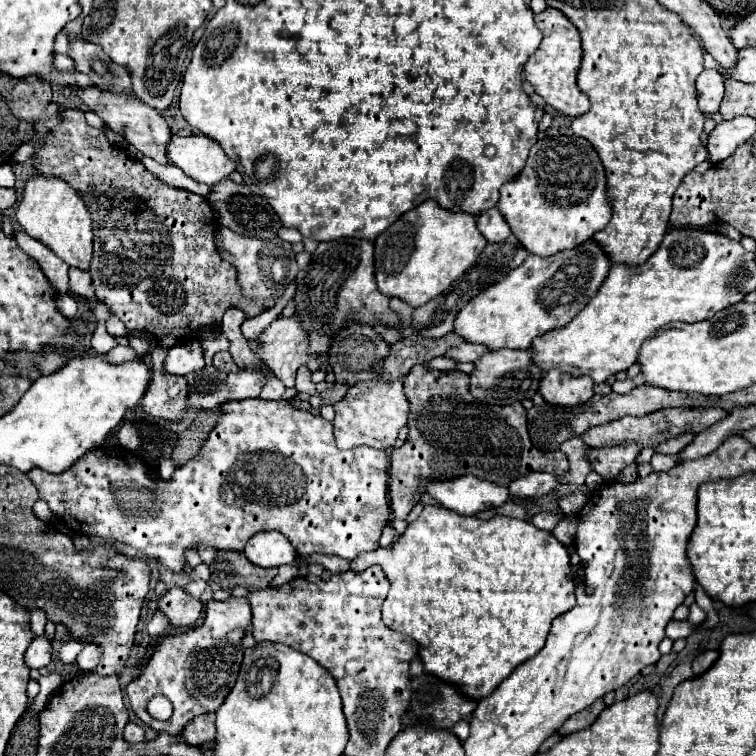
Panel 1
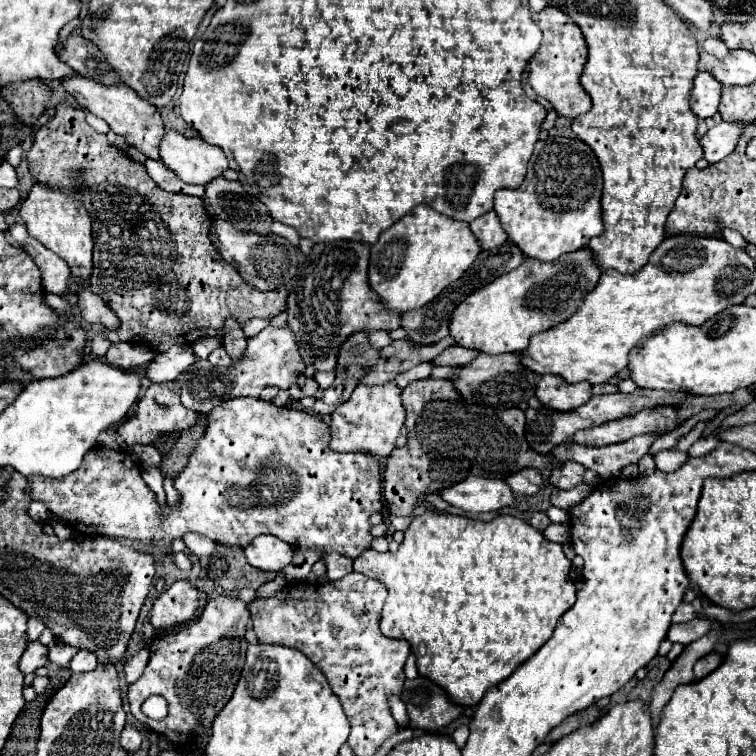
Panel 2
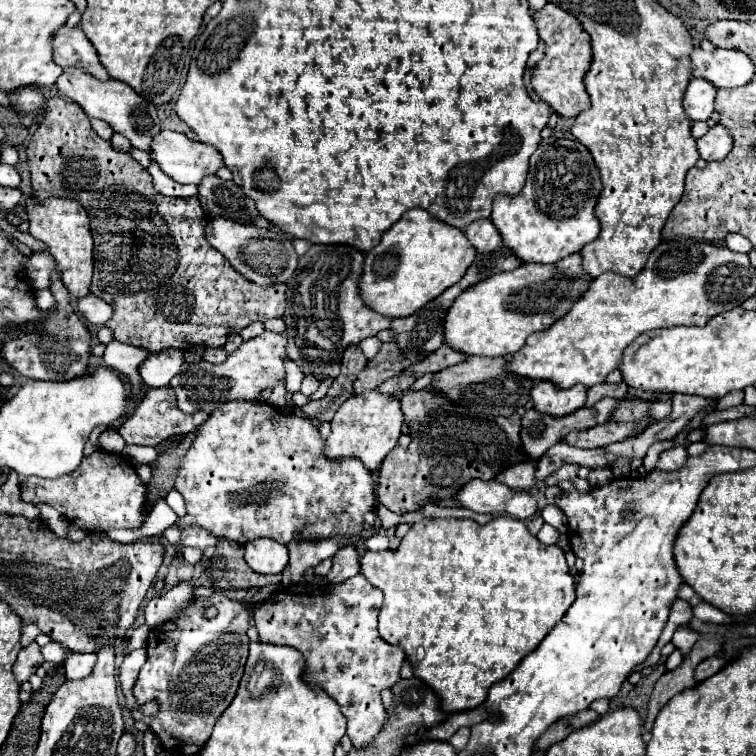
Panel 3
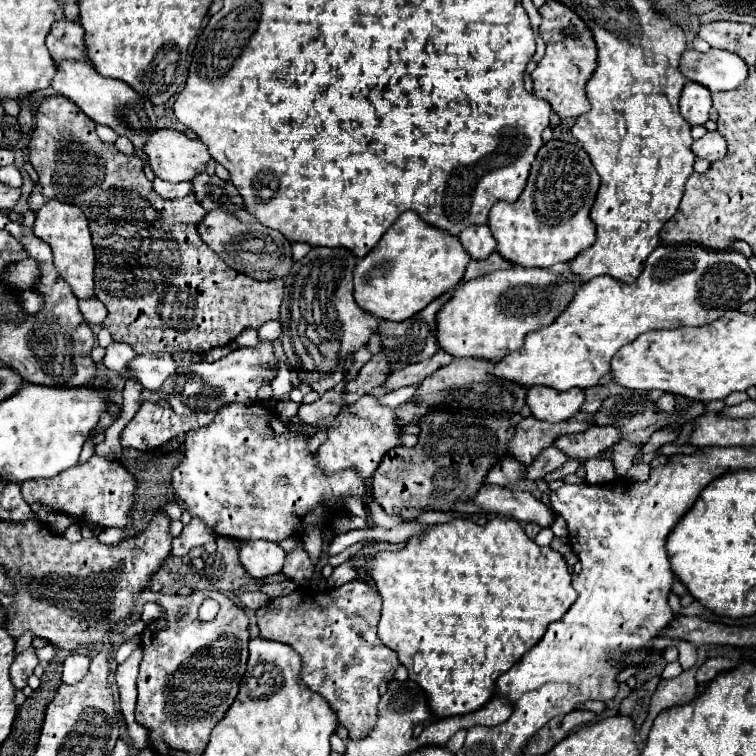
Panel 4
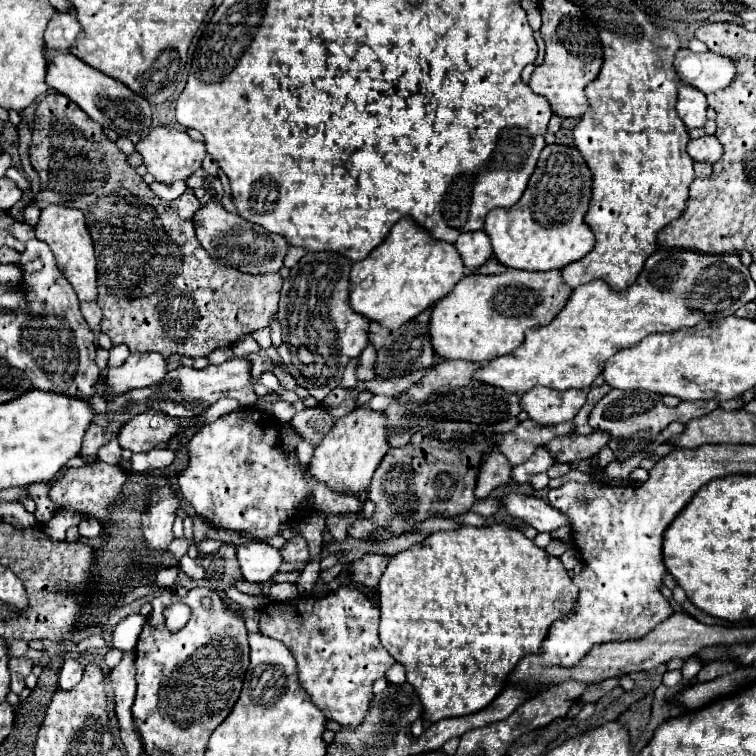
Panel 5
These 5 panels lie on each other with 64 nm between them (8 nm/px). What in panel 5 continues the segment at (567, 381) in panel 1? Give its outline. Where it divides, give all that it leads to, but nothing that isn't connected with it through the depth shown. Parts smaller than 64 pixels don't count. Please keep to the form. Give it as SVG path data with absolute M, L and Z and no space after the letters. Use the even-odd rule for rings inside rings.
M532 388L522 396L522 408L540 424L558 424L572 420L586 402L584 390L556 392L552 388Z

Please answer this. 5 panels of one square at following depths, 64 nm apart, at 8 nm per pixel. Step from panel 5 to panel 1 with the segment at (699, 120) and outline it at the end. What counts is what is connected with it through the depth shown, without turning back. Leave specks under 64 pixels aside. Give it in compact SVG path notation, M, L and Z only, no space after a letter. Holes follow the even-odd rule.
M704 70L696 78L698 88L698 106L704 110L704 114L714 114L720 108L720 102L724 98L724 76L718 70Z

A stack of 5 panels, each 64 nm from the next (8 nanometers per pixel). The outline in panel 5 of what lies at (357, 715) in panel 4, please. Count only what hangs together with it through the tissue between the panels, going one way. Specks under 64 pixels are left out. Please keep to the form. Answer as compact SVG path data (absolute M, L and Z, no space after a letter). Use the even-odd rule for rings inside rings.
M342 584L324 598L296 596L260 610L260 634L280 640L298 662L300 686L330 720L358 728L370 712L372 684L396 664L378 640L378 604L358 586Z

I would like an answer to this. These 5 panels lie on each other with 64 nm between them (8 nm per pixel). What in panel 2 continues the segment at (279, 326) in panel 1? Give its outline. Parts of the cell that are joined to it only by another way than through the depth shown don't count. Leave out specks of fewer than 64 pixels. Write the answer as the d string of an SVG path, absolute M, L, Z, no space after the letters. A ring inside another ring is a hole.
M266 326L258 336L248 340L244 360L234 362L232 368L220 370L214 368L208 360L200 360L196 366L184 372L184 376L178 378L182 388L182 402L186 408L194 412L208 414L224 400L232 400L240 396L258 398L266 386L278 386L282 390L288 390L292 384L296 384L296 374L300 374L304 368L306 364L300 356L300 344L296 340L296 334L290 330L290 326L284 328Z

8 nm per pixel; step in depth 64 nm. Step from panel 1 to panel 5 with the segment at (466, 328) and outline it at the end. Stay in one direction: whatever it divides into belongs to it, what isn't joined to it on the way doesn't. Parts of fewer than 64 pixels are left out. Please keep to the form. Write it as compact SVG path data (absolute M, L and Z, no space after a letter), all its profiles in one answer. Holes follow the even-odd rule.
M508 268L502 274L470 274L464 276L454 290L434 304L430 316L430 336L436 354L444 360L470 360L478 364L492 362L504 354L514 352L524 342L524 332L534 330L540 326L548 326L556 314L566 306L572 288L564 282L562 270L548 270L548 272L520 272L516 268Z

